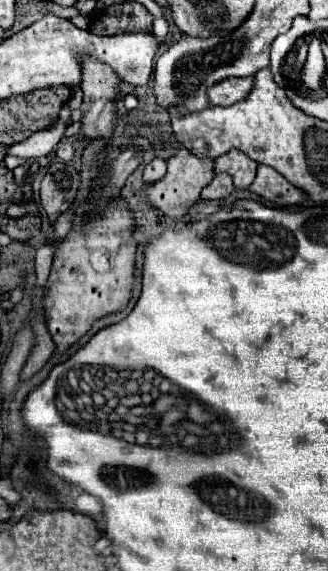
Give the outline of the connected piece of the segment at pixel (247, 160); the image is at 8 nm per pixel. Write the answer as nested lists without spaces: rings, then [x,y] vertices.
[[[231,149],[225,155],[221,155],[221,157],[215,159],[215,171],[217,173],[221,173],[221,171],[229,173],[233,177],[235,187],[245,189],[255,179],[257,163],[251,157],[247,157],[245,153],[241,153],[239,149]]]

